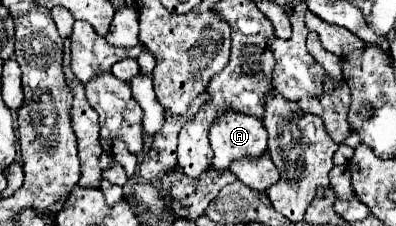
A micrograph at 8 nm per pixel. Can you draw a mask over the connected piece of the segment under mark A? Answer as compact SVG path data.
M222 114L210 128L214 150L212 168L224 170L240 158L260 158L266 152L266 128L260 118L244 114Z

